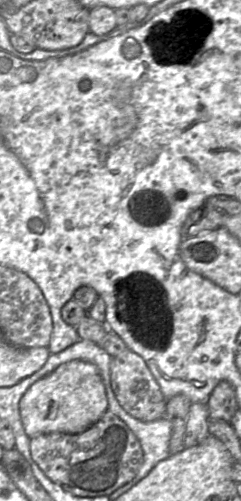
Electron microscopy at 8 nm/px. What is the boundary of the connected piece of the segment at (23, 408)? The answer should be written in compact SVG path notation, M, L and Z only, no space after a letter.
M75 359L59 365L32 384L22 396L19 408L24 430L30 438L51 432L78 434L103 415L108 409L108 400L97 366Z

